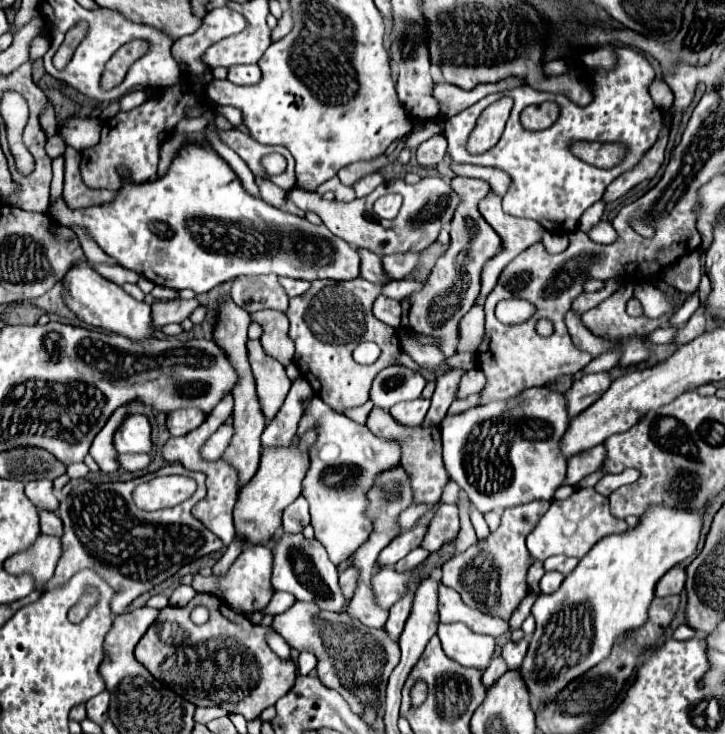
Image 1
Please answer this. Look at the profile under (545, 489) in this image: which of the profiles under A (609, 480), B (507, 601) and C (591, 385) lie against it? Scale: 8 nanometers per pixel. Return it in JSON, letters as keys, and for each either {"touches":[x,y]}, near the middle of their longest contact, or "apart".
{"A":"apart","B":{"touches":[526,502]},"C":{"touches":[566,407]}}

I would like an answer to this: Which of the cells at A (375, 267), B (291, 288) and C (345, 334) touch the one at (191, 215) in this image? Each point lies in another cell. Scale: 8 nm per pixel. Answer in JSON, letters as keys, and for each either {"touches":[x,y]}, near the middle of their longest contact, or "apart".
{"A":{"touches":[360,261]},"B":{"touches":[294,278]},"C":{"touches":[335,280]}}

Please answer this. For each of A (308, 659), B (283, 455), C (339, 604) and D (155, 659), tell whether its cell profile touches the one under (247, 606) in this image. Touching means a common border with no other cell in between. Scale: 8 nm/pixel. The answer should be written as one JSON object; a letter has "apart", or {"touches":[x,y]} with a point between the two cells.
{"A":"apart","B":{"touches":[257,543]},"C":{"touches":[272,568]},"D":{"touches":[224,601]}}

